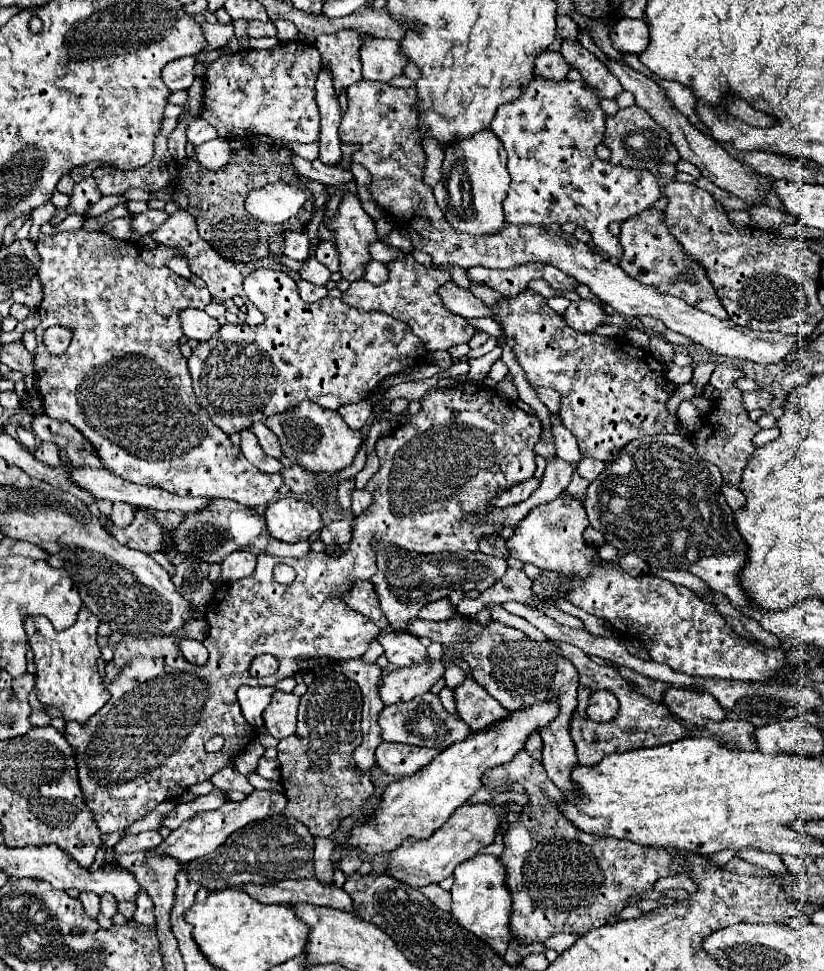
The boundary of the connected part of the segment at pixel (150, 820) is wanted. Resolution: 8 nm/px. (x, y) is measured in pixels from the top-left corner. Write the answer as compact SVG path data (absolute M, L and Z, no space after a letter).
M164 801L160 803L153 811L129 826L122 837L124 837L125 834L138 834L147 830L159 830L162 826L162 821L175 806L176 803L174 801Z

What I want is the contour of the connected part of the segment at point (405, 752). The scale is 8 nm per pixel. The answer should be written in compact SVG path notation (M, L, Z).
M380 743L376 749L378 767L388 775L414 775L422 767L426 767L440 751L428 747L412 747L402 743Z

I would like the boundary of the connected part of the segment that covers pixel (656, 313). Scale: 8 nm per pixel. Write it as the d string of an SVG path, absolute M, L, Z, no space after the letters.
M358 81L348 87L348 111L340 123L340 139L350 145L352 159L364 165L370 175L370 191L376 203L400 223L416 249L432 255L434 265L458 265L462 269L470 267L488 267L488 269L512 269L520 263L538 261L554 265L580 283L588 285L592 293L614 307L624 317L642 317L650 315L660 319L668 329L686 335L698 345L704 345L716 355L730 359L746 359L754 363L772 365L782 361L786 355L802 349L798 335L784 335L778 331L752 331L740 327L730 319L720 321L696 307L690 307L682 299L676 299L668 293L660 293L656 287L648 287L632 277L628 277L618 265L612 265L602 255L594 253L586 243L578 241L574 235L568 235L560 225L518 225L506 224L498 235L474 237L464 235L450 227L442 211L436 207L432 187L424 185L422 169L426 163L426 153L420 147L420 135L416 135L416 89L396 89L386 83L376 81Z

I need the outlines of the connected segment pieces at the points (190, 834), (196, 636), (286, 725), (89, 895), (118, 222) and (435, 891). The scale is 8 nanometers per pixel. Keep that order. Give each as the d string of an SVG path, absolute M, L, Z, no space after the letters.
M252 791L244 801L240 803L224 803L220 809L208 811L208 813L198 813L196 817L184 821L178 829L174 829L156 849L156 855L166 855L176 859L182 867L186 863L190 863L192 859L198 859L202 855L212 853L216 847L220 847L226 837L230 837L234 831L242 829L244 825L252 823L252 821L260 821L264 817L272 817L278 815L284 807L286 807L288 799L282 793L274 793L274 791Z
M193 619L186 623L184 627L174 632L176 645L180 644L182 638L186 637L203 642L208 637L208 623L204 619Z
M276 691L276 695L272 695L272 703L264 711L264 725L272 737L286 739L294 735L298 701L300 697L296 697L294 693Z
M82 891L80 893L80 901L82 901L82 905L84 905L84 911L92 917L92 919L96 919L96 915L100 913L100 897L96 895L96 893L92 893L92 891Z
M122 217L122 219L114 219L110 223L106 223L100 231L104 231L106 235L112 235L112 239L128 239L132 237L132 229L130 229L130 217Z
M426 885L426 887L420 887L418 889L420 893L424 893L436 907L440 907L442 911L450 911L452 907L452 899L450 899L450 893L444 891L440 885Z

